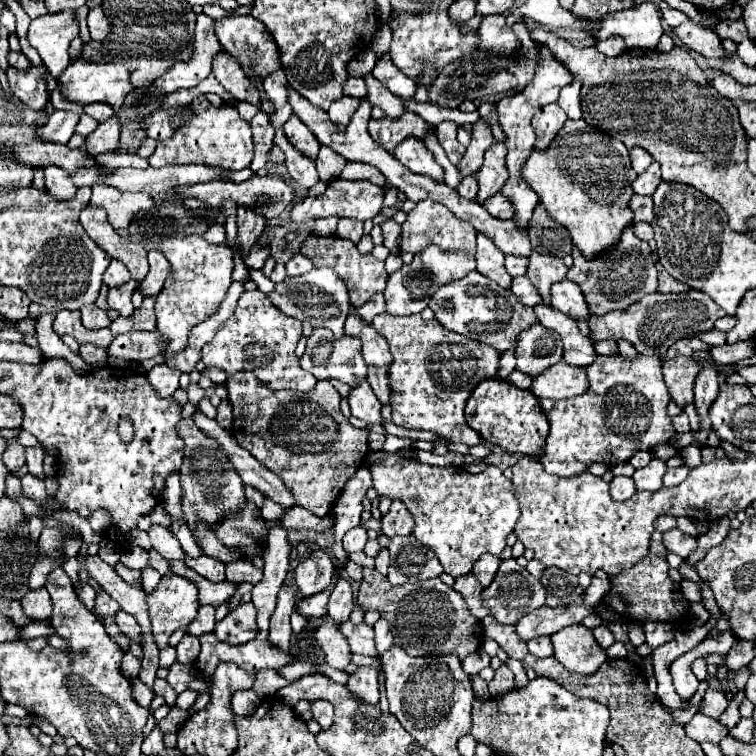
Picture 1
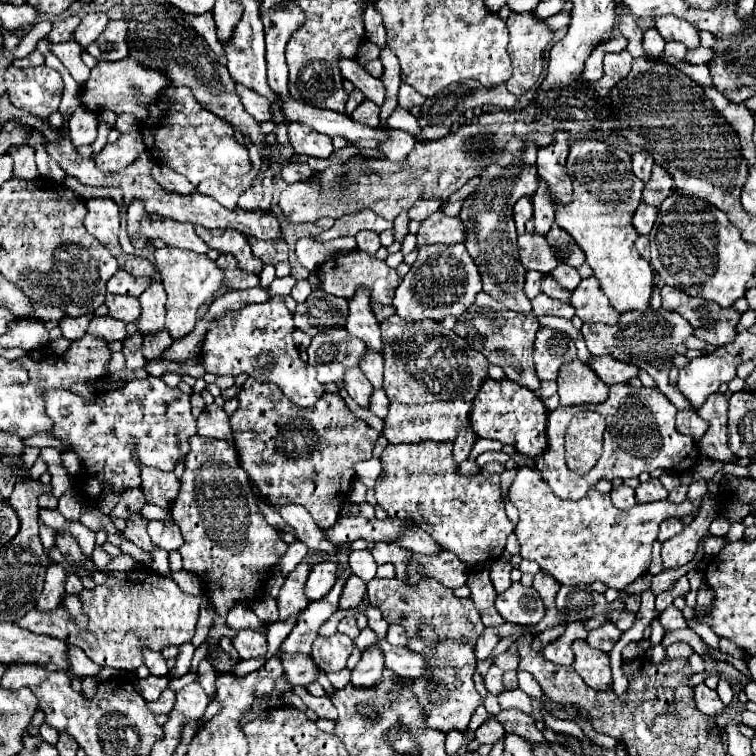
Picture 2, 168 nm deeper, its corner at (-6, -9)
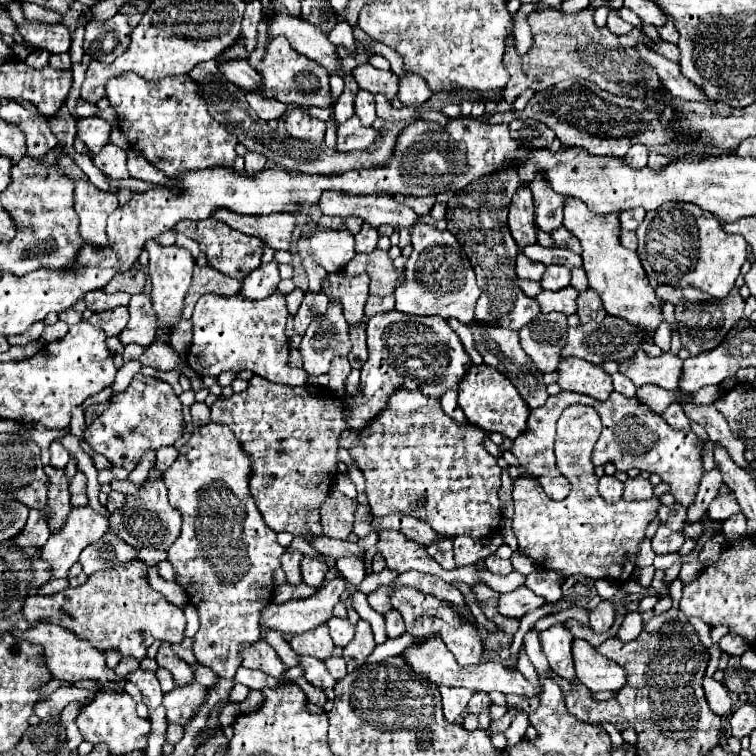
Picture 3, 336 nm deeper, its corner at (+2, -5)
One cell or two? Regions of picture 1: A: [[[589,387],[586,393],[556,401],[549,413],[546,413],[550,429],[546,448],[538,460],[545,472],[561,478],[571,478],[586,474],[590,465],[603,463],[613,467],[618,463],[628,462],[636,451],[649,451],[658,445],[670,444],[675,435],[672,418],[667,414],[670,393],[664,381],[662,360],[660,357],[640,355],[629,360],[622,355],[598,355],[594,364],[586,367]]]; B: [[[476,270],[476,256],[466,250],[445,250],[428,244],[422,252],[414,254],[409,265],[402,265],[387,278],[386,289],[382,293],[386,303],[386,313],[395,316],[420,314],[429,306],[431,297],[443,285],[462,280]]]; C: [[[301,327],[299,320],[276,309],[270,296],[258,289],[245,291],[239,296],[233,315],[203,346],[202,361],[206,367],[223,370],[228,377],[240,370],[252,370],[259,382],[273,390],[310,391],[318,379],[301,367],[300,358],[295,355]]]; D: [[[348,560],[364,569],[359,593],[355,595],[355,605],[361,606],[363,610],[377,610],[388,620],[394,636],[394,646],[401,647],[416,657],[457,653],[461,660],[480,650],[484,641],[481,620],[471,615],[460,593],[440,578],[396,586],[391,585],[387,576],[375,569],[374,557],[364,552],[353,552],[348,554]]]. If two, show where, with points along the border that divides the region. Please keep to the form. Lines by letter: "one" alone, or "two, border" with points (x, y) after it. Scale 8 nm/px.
A: one
B: one
C: one
D: one

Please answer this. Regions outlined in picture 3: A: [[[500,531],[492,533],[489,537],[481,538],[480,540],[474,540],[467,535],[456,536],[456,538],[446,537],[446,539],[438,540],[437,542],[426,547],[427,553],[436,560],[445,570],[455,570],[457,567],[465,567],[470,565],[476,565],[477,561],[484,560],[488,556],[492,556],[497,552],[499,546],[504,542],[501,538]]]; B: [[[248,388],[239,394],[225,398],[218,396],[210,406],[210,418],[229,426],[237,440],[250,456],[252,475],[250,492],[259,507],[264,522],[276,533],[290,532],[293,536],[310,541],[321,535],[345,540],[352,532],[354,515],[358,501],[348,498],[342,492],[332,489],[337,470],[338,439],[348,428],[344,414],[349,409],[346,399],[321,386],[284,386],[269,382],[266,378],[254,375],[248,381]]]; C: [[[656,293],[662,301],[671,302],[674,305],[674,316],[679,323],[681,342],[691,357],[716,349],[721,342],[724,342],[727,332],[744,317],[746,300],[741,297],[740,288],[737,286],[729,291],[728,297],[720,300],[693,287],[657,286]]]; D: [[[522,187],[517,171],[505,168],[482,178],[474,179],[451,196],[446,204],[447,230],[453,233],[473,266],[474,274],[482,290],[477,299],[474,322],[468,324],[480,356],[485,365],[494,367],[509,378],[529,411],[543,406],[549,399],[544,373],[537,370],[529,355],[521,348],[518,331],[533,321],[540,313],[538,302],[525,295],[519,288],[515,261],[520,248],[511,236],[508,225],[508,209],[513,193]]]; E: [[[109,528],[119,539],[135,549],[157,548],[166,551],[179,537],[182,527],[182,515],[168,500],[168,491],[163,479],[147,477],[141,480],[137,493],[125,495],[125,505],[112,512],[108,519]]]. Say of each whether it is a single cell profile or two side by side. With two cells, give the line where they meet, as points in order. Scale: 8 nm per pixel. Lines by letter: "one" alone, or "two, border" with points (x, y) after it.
A: two, border (452, 539), (453, 558), (457, 566)
B: two, border (331, 488), (319, 507), (319, 518), (323, 534)
C: one
D: two, border (474, 322), (507, 326), (517, 331)
E: one

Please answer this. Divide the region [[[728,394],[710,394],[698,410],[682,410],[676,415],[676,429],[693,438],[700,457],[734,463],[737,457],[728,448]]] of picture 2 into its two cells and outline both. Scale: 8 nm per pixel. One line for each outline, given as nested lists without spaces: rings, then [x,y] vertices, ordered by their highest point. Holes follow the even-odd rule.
[[[719,391],[710,394],[707,401],[698,408],[698,416],[708,424],[705,434],[696,442],[700,457],[723,463],[736,461],[737,457],[728,448],[727,411],[728,394]]]
[[[685,409],[676,415],[676,429],[680,434],[693,438],[695,443],[701,439],[701,436],[705,434],[707,428],[707,422],[704,422],[704,420],[698,416],[695,409]]]

